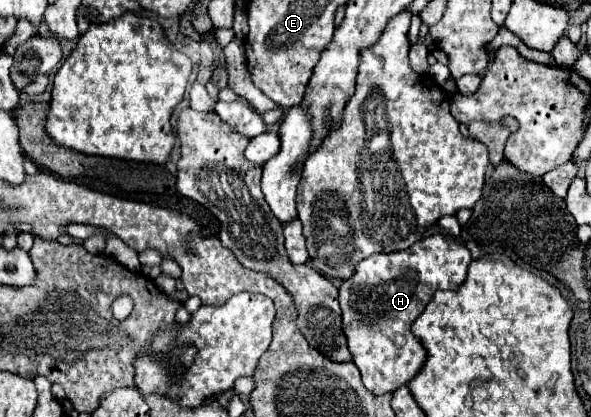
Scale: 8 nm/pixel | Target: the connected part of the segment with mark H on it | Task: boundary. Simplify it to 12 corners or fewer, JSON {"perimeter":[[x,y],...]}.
{"perimeter":[[436,233],[362,259],[338,289],[364,387],[406,385],[410,327],[472,257]]}

